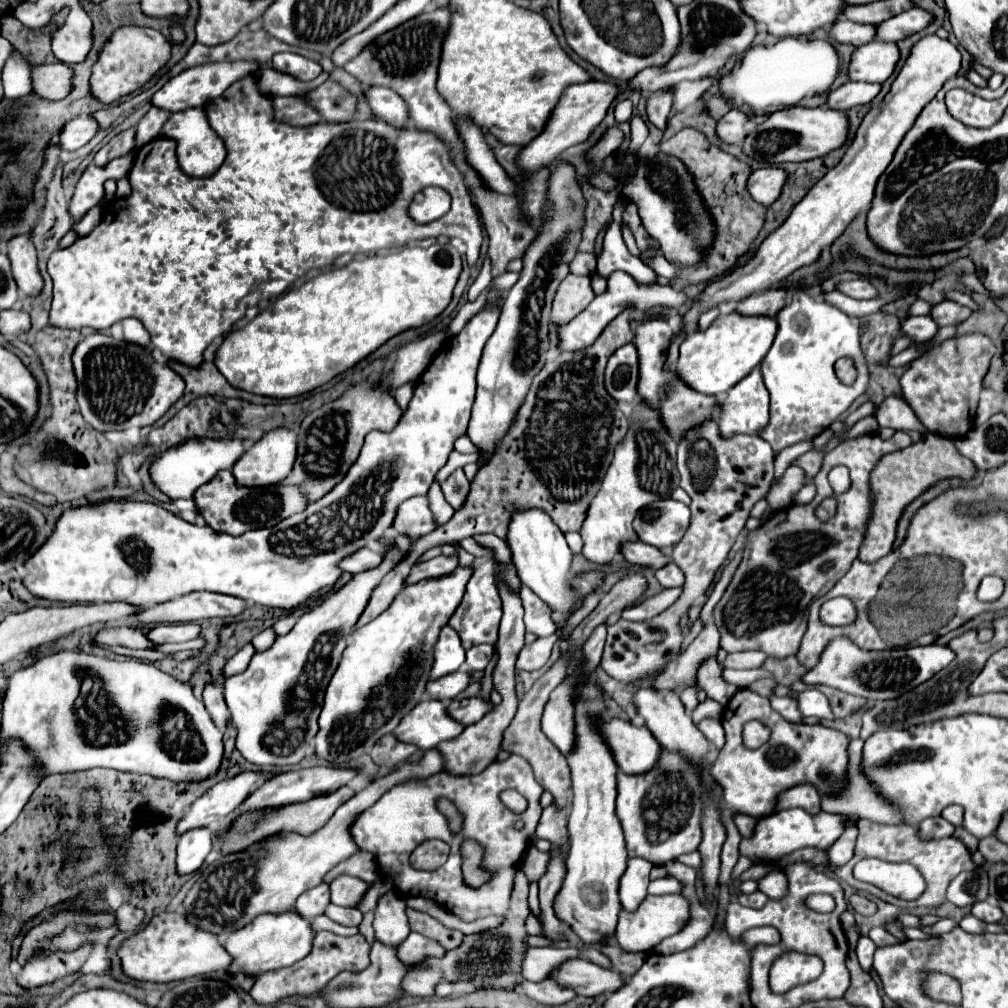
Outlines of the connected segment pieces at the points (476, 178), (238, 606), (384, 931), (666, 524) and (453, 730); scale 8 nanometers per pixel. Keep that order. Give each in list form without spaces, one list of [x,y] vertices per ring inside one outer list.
[[[467,160],[461,162],[461,168],[465,170],[465,180],[467,180],[467,186],[471,188],[473,196],[475,196],[475,206],[479,208],[479,214],[481,214],[481,220],[485,224],[485,230],[489,234],[489,256],[493,260],[493,276],[499,276],[505,272],[505,266],[509,260],[513,258],[521,258],[525,248],[533,242],[535,238],[535,230],[529,228],[527,224],[523,224],[519,218],[517,218],[517,208],[515,208],[515,200],[513,196],[503,196],[499,192],[495,192],[493,188],[487,188],[487,184],[483,184],[483,178],[479,176],[479,172],[475,172]]]
[[[191,592],[163,604],[141,608],[135,612],[139,624],[161,624],[161,622],[195,622],[203,618],[225,618],[237,616],[245,610],[245,602],[227,594],[213,592]]]
[[[387,892],[375,908],[375,940],[397,948],[409,936],[409,924],[405,916],[405,896],[399,892]]]
[[[673,498],[649,504],[647,508],[639,510],[633,520],[639,540],[657,548],[675,546],[683,538],[687,526],[689,508]]]
[[[423,700],[399,722],[393,736],[405,744],[415,744],[421,750],[431,750],[439,742],[459,736],[463,728],[463,724],[447,714],[445,702]]]

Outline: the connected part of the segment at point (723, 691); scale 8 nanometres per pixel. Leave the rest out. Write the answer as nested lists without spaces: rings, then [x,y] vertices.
[[[709,656],[701,662],[701,666],[697,670],[697,684],[699,684],[699,688],[703,688],[707,692],[709,698],[717,700],[721,706],[725,706],[731,700],[731,696],[739,690],[737,686],[723,682],[721,668],[719,668],[715,656]]]

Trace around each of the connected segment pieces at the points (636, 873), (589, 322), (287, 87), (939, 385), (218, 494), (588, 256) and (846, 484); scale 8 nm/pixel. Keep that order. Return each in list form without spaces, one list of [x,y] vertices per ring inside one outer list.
[[[629,858],[627,870],[619,882],[619,898],[625,910],[635,910],[647,896],[651,864],[643,858]]]
[[[615,270],[613,274],[609,274],[607,278],[607,288],[601,296],[595,296],[595,300],[579,314],[575,316],[575,320],[571,320],[571,324],[561,328],[559,334],[559,348],[561,350],[581,350],[591,346],[597,336],[603,332],[603,328],[617,318],[621,312],[625,312],[627,308],[637,308],[637,310],[645,310],[657,304],[665,304],[665,306],[675,306],[675,308],[685,308],[687,304],[691,304],[689,298],[685,298],[685,294],[679,288],[671,288],[671,286],[659,286],[659,284],[639,284],[633,276],[629,276],[623,270]]]
[[[263,68],[259,74],[258,85],[265,96],[307,96],[307,92],[323,84],[327,78],[329,78],[329,72],[321,72],[321,76],[317,76],[315,80],[301,82],[275,68]]]
[[[965,334],[941,342],[937,348],[929,350],[909,366],[909,370],[901,376],[901,390],[929,432],[945,438],[963,438],[967,434],[967,430],[973,426],[981,380],[993,354],[995,344],[987,336]]]
[[[231,470],[219,472],[215,480],[209,480],[201,488],[197,488],[197,510],[205,518],[205,522],[217,530],[217,532],[227,532],[233,536],[239,536],[241,532],[255,530],[255,528],[269,528],[285,518],[299,514],[307,508],[307,498],[295,484],[273,484],[267,488],[243,488],[235,482]]]
[[[578,252],[569,268],[575,275],[592,275],[596,272],[596,269],[592,269],[592,254],[587,252]]]
[[[835,466],[828,474],[828,480],[835,493],[842,493],[850,488],[849,470],[845,466]]]

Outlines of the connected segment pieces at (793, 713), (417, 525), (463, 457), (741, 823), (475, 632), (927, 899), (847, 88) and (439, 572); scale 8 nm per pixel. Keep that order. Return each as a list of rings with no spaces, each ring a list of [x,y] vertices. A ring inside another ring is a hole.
[[[769,696],[769,702],[771,702],[771,708],[773,710],[777,710],[785,720],[789,720],[789,722],[799,722],[801,720],[801,714],[799,714],[799,710],[797,710],[797,702],[795,702],[795,698],[777,698],[777,696]]]
[[[417,496],[411,500],[405,500],[399,510],[397,516],[393,520],[393,530],[397,534],[419,534],[423,530],[423,534],[431,532],[435,528],[433,524],[433,514],[429,510],[429,502],[427,496]]]
[[[453,450],[451,452],[451,456],[449,456],[449,460],[447,460],[447,464],[445,464],[445,468],[437,474],[437,482],[443,482],[451,472],[455,472],[459,466],[465,466],[465,464],[469,464],[469,462],[477,462],[479,460],[479,454],[461,454],[461,452],[457,452],[457,450]]]
[[[735,814],[735,826],[737,830],[741,832],[743,838],[751,838],[753,836],[753,830],[757,826],[759,820],[763,820],[767,816],[761,816],[761,818],[753,818],[753,816],[745,816],[745,814]]]
[[[477,558],[475,572],[473,572],[469,584],[467,584],[465,596],[463,596],[459,608],[455,610],[455,614],[449,618],[449,626],[459,634],[465,650],[469,650],[471,646],[477,646],[477,644],[495,644],[499,620],[501,620],[501,612],[503,612],[501,610],[501,596],[499,596],[499,582],[507,584],[511,590],[521,588],[515,566],[511,562],[499,564],[491,558],[487,558],[487,560]]]
[[[861,818],[857,822],[857,826],[859,826],[859,836],[857,836],[857,846],[855,846],[855,856],[843,868],[837,868],[835,876],[839,880],[847,882],[849,886],[857,888],[859,892],[873,894],[873,896],[881,898],[883,902],[889,902],[889,904],[895,904],[895,906],[901,906],[901,908],[939,906],[939,904],[945,902],[945,890],[947,890],[949,882],[959,872],[973,870],[971,852],[967,850],[967,846],[959,838],[943,838],[943,840],[935,840],[935,842],[923,842],[917,836],[917,828],[911,828],[911,826],[905,826],[905,824],[879,824],[879,822],[873,822],[873,820],[867,820],[867,818]],[[863,858],[879,858],[879,860],[887,860],[887,862],[909,862],[923,874],[923,878],[927,882],[927,890],[915,902],[905,902],[905,900],[899,900],[895,896],[885,894],[883,890],[879,890],[879,888],[875,888],[871,884],[859,882],[859,880],[853,878],[853,864],[863,860]]]
[[[845,82],[837,90],[831,90],[827,96],[827,106],[833,110],[849,110],[859,104],[871,102],[881,90],[881,84],[867,84],[867,82]]]
[[[455,556],[431,558],[427,562],[421,562],[421,564],[413,566],[411,574],[407,576],[407,582],[415,584],[415,582],[425,580],[425,578],[437,578],[437,576],[443,576],[443,574],[451,574],[457,568],[457,564],[459,564],[459,560]]]

